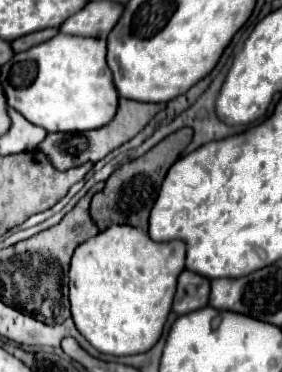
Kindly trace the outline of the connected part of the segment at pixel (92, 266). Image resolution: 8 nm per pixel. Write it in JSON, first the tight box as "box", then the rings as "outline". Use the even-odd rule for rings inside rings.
{"box":[68,225,184,355],"outline":[[[112,225],[78,245],[68,273],[72,319],[78,331],[100,353],[138,355],[150,351],[168,319],[184,259],[184,241],[158,243],[146,231],[128,225]]]}

